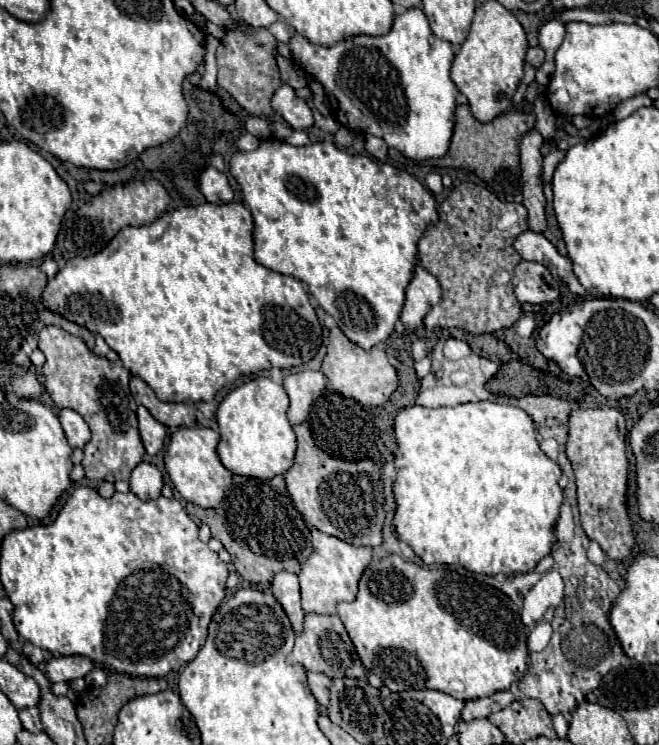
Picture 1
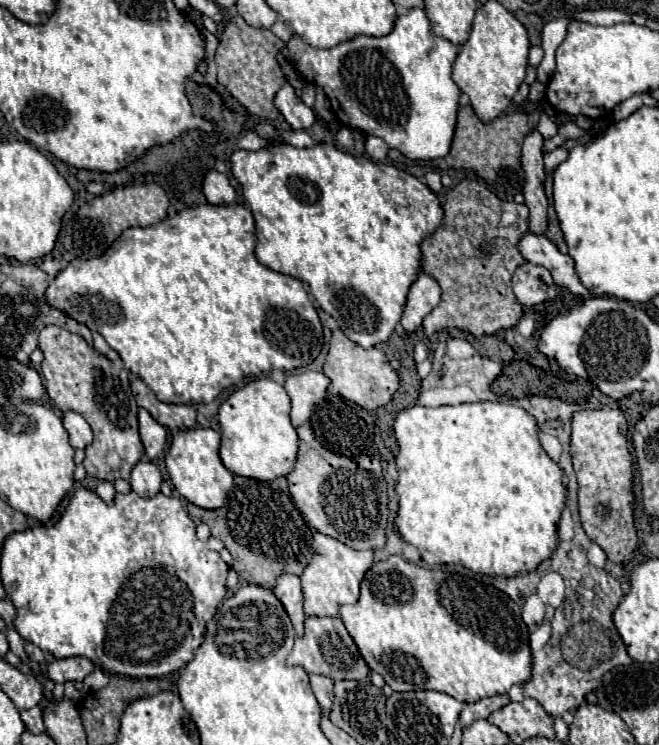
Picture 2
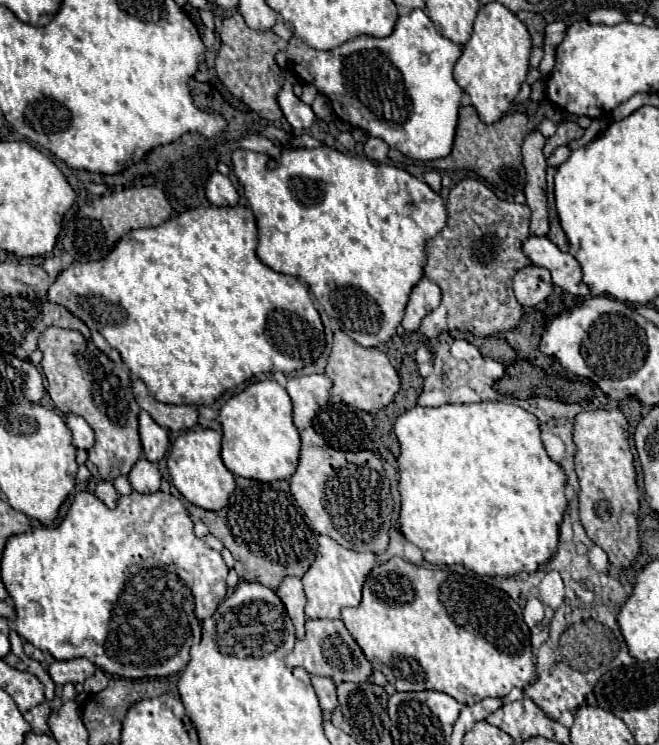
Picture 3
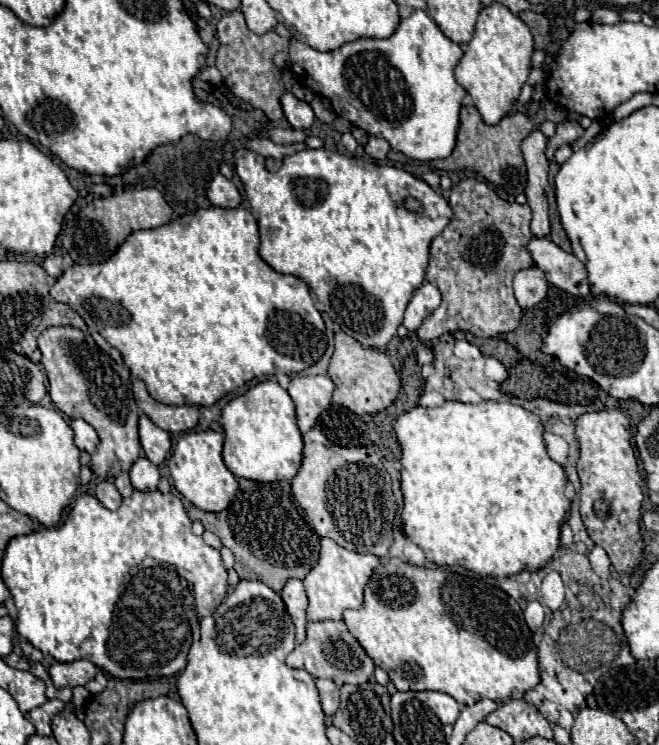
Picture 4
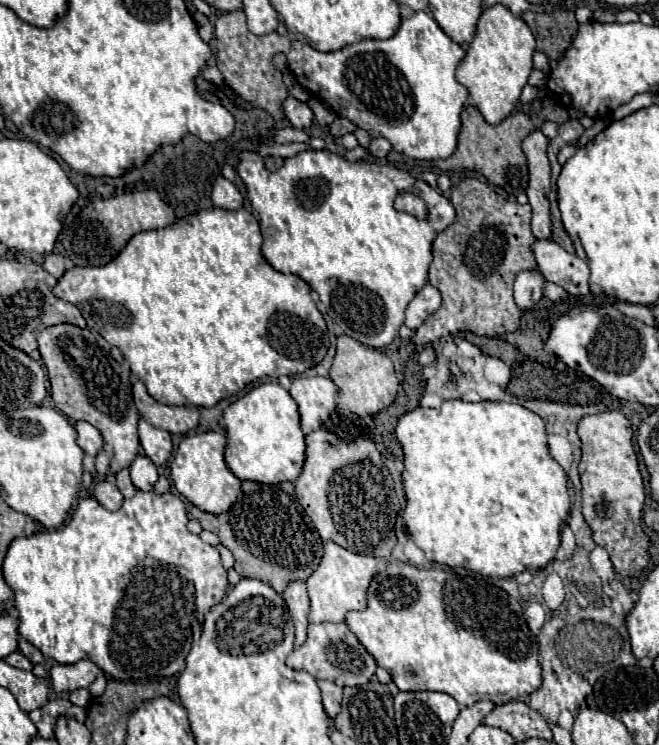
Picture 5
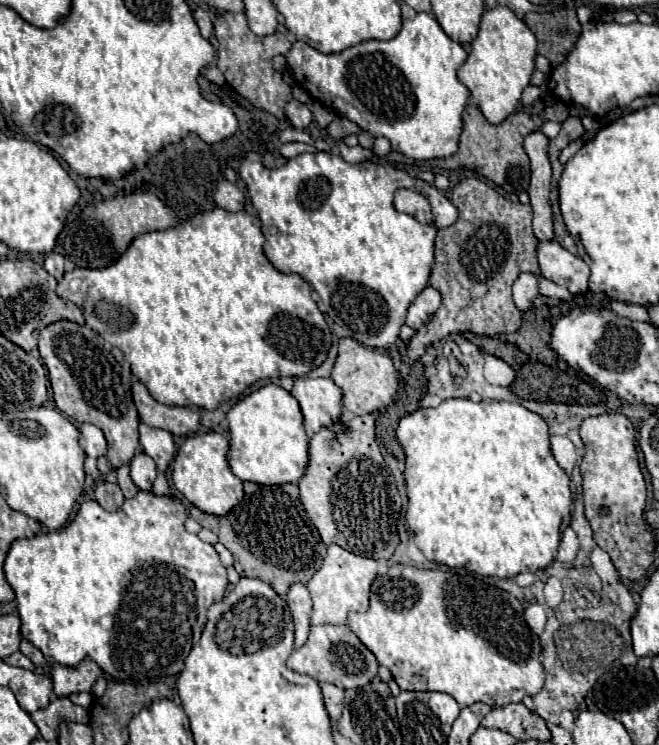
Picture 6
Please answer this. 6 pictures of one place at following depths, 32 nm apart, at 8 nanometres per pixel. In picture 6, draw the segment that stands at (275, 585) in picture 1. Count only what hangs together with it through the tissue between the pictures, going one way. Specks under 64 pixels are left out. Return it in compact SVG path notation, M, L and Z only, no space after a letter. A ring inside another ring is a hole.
M300 582L292 584L290 590L286 592L286 602L288 602L288 608L292 612L294 626L296 626L296 642L294 642L294 646L300 648L306 642L308 628L310 628L312 600L310 600L308 588L304 584L300 584Z

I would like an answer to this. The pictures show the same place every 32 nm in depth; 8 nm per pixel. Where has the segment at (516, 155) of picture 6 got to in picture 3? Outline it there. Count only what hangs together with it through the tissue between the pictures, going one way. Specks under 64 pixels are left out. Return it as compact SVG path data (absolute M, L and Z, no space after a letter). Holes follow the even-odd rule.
M462 106L460 116L458 116L458 128L456 128L456 138L454 138L452 152L444 160L438 160L436 168L442 168L442 170L468 168L468 170L474 170L488 184L500 186L506 194L514 196L514 194L522 192L524 182L526 182L520 144L522 144L524 136L528 136L532 130L534 130L534 126L530 124L526 114L514 112L514 114L502 116L494 124L484 124L478 118L478 114L472 106Z

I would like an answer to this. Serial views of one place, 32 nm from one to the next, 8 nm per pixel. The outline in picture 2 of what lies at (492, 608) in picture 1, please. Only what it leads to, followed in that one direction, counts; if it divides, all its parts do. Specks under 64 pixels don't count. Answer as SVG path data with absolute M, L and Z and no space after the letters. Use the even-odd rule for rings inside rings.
M390 556L372 564L360 584L360 600L340 606L340 618L368 668L382 674L394 692L438 690L460 702L476 702L486 696L510 692L514 684L528 680L532 670L528 628L520 618L518 604L506 598L510 596L476 578L440 568L428 570L402 556Z

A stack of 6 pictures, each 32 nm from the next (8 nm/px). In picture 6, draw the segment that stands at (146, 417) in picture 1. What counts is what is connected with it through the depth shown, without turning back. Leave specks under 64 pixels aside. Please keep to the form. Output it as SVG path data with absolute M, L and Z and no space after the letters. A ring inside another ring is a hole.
M140 422L140 444L160 470L166 470L170 466L174 458L174 438L170 432Z

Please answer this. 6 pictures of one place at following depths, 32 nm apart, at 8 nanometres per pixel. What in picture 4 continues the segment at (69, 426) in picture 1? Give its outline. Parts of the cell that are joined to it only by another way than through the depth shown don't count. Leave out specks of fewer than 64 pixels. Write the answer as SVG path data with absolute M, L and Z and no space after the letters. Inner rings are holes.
M70 418L70 426L74 430L74 444L80 450L86 450L88 454L92 454L96 444L98 444L96 430L86 420L82 420L82 418Z

